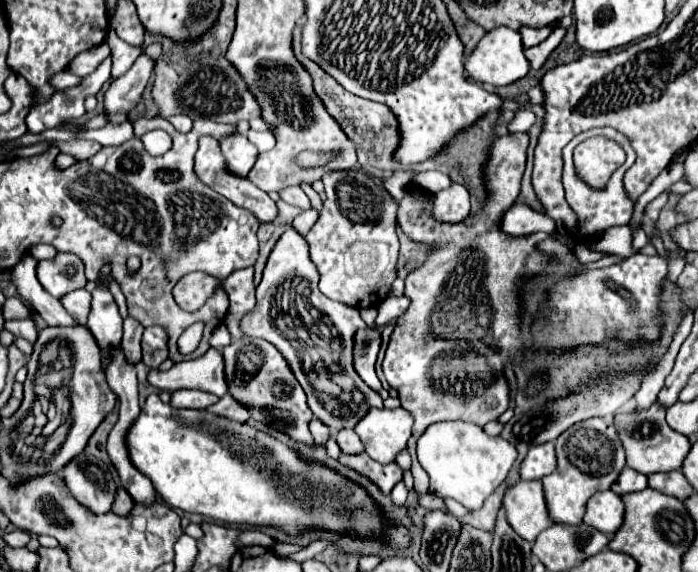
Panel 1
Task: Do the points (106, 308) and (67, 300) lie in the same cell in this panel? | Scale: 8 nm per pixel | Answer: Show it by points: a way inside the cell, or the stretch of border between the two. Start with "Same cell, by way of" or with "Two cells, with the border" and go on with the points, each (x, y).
Two cells, with the border (85, 325), (88, 320), (89, 312), (91, 311), (92, 293)

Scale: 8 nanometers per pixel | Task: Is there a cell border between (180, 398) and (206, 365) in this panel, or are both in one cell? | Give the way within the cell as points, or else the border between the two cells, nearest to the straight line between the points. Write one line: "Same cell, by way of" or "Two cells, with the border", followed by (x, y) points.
Two cells, with the border (171, 393), (175, 392), (175, 390), (195, 389), (202, 390), (203, 392), (210, 392), (211, 394), (215, 394), (215, 396), (220, 397)

